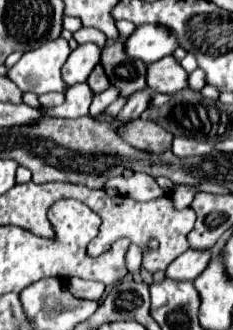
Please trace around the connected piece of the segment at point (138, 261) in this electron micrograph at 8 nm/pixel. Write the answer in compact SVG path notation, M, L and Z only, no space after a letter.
M131 244L126 254L126 267L133 274L136 282L142 282L140 268L142 264L142 250L139 246Z

